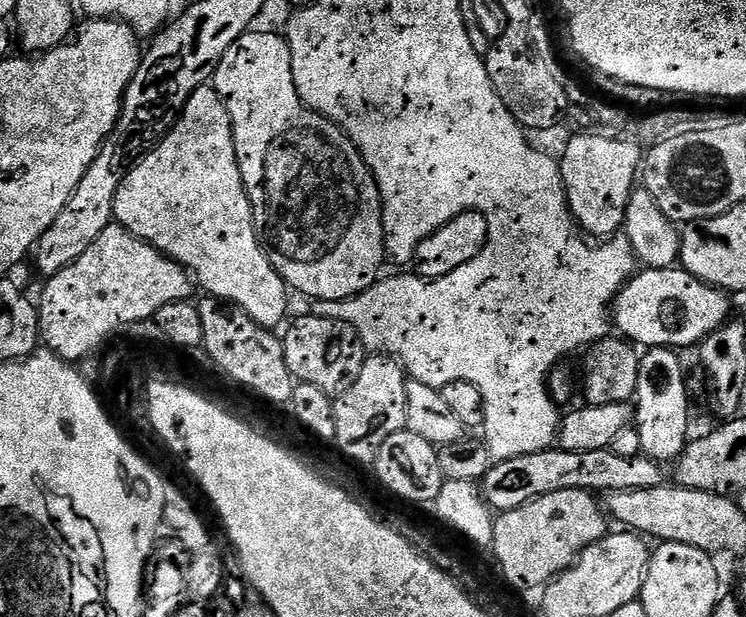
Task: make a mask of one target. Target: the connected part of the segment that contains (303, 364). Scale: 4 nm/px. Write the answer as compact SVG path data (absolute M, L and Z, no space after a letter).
M315 314L300 316L292 325L287 325L288 333L283 333L286 366L290 366L290 374L301 384L318 386L318 390L326 390L330 397L341 396L354 382L358 382L358 374L362 374L362 366L366 359L366 349L359 334L341 320L322 318Z

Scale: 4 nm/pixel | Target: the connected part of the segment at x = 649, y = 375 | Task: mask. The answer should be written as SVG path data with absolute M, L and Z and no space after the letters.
M649 348L640 357L640 374L634 397L636 409L635 423L642 438L641 453L657 460L665 466L671 465L684 453L690 439L688 423L692 420L692 408L688 405L688 376L684 373L684 364L680 361L681 353L671 348Z

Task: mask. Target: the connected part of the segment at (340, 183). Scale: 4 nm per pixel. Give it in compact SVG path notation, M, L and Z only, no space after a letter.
M249 30L241 34L222 54L222 62L218 62L216 73L212 75L211 83L214 85L218 95L224 100L226 110L230 114L232 133L234 134L234 146L238 158L238 170L242 174L244 189L248 195L248 201L252 207L252 221L256 223L256 235L264 251L268 253L274 270L284 279L285 284L293 293L301 292L309 296L312 302L318 300L348 300L352 296L365 292L369 286L381 279L380 267L385 267L384 234L382 218L382 202L380 191L376 185L376 179L371 170L366 166L362 154L354 146L354 142L334 122L330 122L322 114L310 110L302 102L298 90L294 86L294 74L292 73L292 59L290 58L290 46L283 35L276 32L256 32Z

